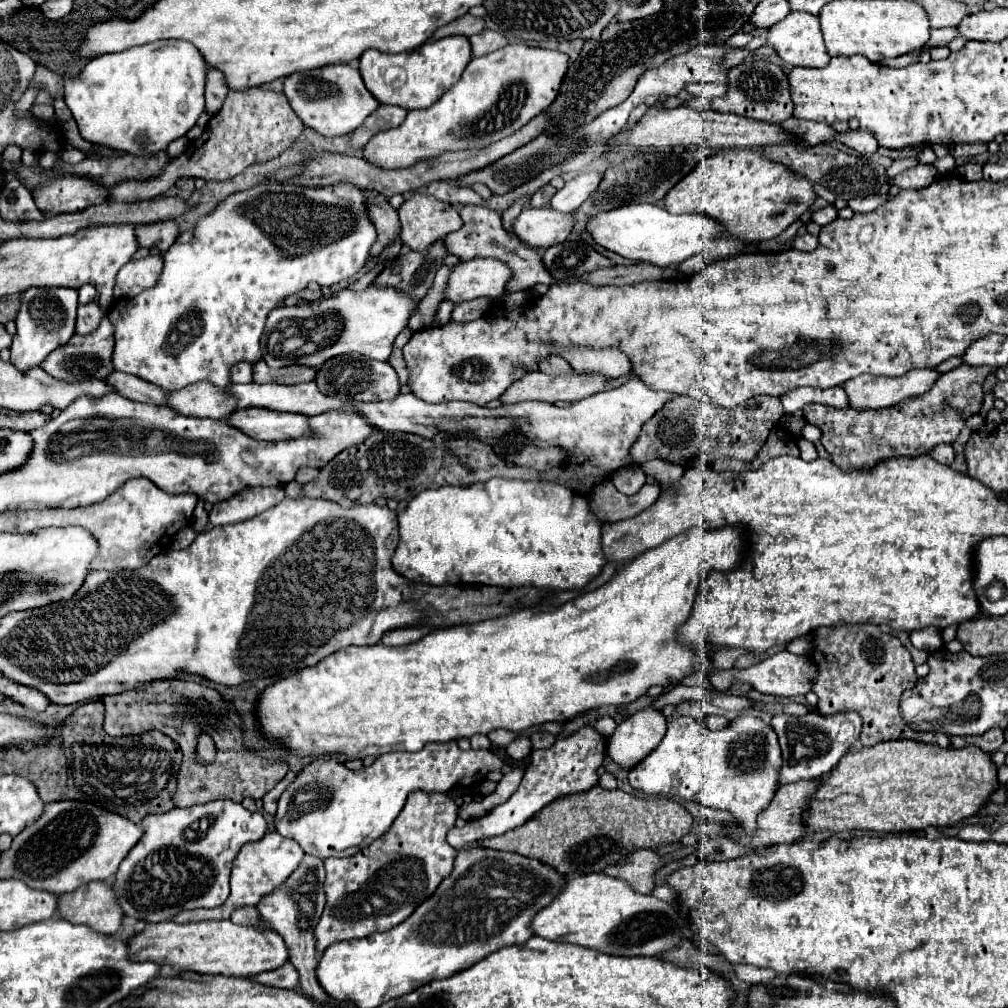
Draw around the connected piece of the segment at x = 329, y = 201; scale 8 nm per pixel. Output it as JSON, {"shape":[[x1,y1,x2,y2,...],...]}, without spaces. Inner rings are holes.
{"shape":[[263,182,257,184,245,192,235,192,231,196,227,196,223,202,219,202,215,206,215,210,211,210,209,214,201,216,195,226,193,226,193,240,189,244,173,244,167,254,163,256,165,264,163,264,163,272,157,280,155,286,143,290,141,294,137,294,135,298,119,298,111,304,109,308,109,320,115,326,115,352,113,352,113,366,119,372,125,374,133,374,139,376,167,392,173,390,181,390,189,384,195,382,209,382,219,390,225,390,231,384,231,366,235,366,237,362,245,360,245,362,259,362,263,358,261,354,261,334,265,328,265,320,267,314,277,308,279,302,283,302,287,296,301,292,303,288,307,288,309,282,319,284,321,288,329,288,341,280,347,280,351,276,355,276,371,258,371,246,377,240,377,230,373,226,373,222,369,220,367,214,367,196,363,188,357,188,349,182,337,182,331,186,321,186,321,188,301,188,295,184,283,184,283,182]]}

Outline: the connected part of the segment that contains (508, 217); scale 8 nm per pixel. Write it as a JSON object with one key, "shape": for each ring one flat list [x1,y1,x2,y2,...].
{"shape":[[523,196,523,198,519,198,519,202,515,202,513,206,509,206,505,212,503,212,503,226,507,228,507,232,515,238,515,232,513,232,513,222,515,222,515,218,519,216,519,212,527,206,527,202,529,202,529,196]]}

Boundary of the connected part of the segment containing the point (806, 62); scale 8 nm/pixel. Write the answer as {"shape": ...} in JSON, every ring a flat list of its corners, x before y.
{"shape":[[795,10,771,26,767,44,775,46,777,54,791,66,823,68,831,60,823,46,819,18,807,12]]}

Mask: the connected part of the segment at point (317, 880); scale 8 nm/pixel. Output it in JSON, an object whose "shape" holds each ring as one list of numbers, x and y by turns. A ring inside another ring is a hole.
{"shape":[[305,856,301,866,287,878,283,886,267,894,259,904,257,910,269,926,283,936,287,946,291,948,291,964,299,970,301,974,301,992,315,998,317,1002,327,1002,329,994,319,986,319,980,315,976,317,970,317,960,315,960,315,934,313,928,317,926,323,906,325,906,325,894,323,894,323,880,325,880,325,870,323,870,323,860,317,856]]}

